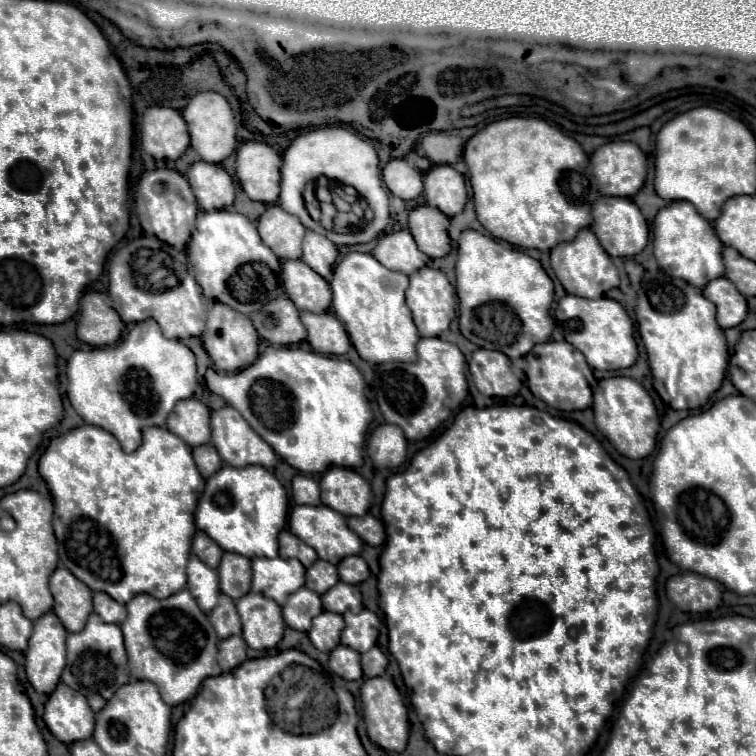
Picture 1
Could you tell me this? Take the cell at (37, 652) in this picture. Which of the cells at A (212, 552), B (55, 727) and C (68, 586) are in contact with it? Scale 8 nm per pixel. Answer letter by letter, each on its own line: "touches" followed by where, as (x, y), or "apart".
A: apart
B: touches (54, 689)
C: touches (60, 621)

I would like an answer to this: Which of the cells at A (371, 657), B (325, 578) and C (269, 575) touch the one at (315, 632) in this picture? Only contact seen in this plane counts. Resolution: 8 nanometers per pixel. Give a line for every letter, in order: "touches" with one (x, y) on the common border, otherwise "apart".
A: apart
B: apart
C: apart

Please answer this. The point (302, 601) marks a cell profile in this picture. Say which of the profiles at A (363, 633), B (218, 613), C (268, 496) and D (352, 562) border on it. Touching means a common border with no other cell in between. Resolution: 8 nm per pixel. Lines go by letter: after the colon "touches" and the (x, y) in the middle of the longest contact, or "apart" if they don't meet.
A: apart
B: apart
C: apart
D: apart

